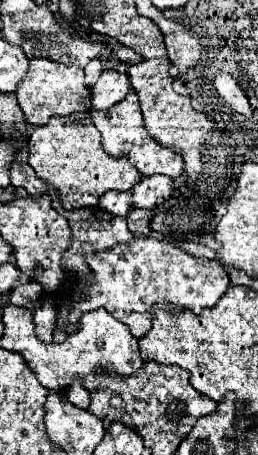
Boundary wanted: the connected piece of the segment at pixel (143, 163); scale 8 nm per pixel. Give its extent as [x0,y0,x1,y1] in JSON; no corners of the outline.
[91,92,183,178]

